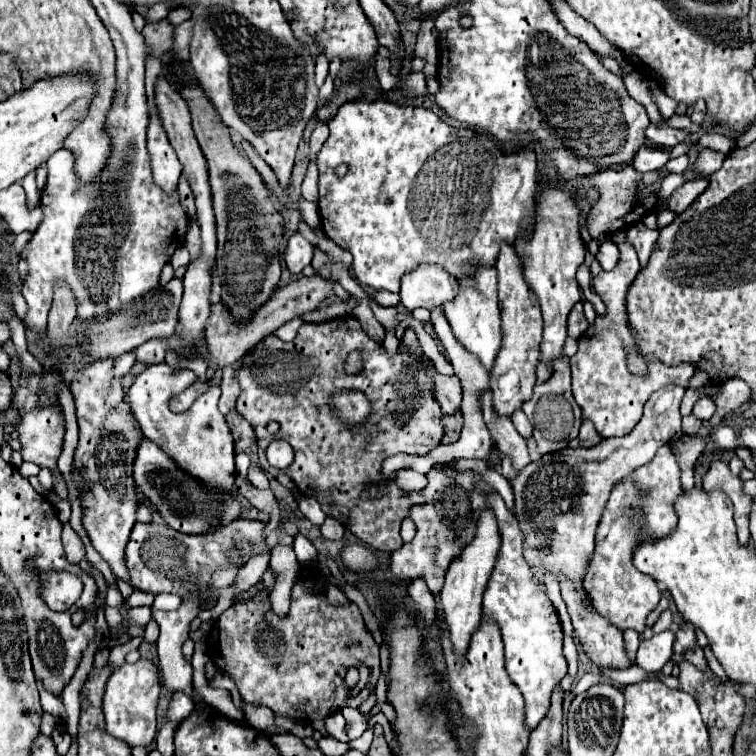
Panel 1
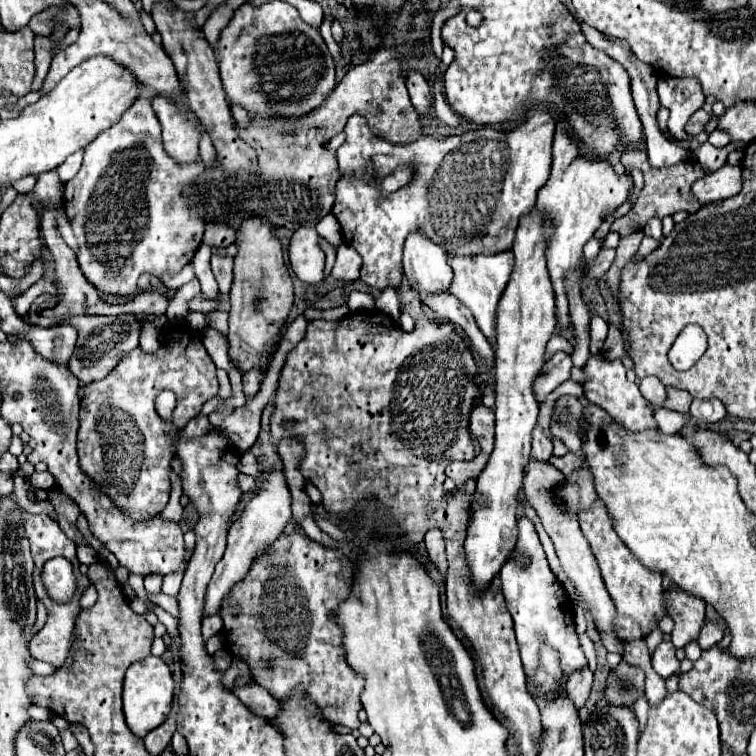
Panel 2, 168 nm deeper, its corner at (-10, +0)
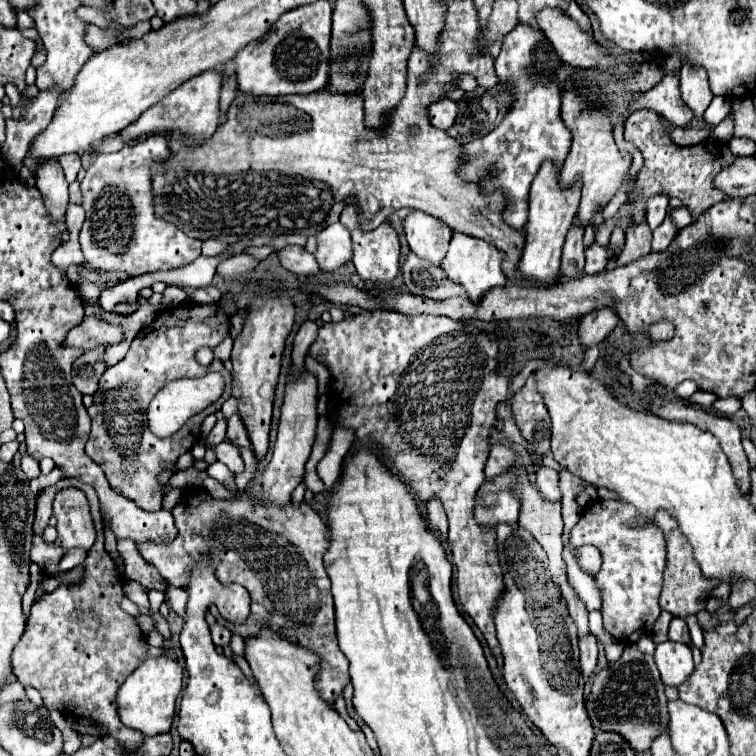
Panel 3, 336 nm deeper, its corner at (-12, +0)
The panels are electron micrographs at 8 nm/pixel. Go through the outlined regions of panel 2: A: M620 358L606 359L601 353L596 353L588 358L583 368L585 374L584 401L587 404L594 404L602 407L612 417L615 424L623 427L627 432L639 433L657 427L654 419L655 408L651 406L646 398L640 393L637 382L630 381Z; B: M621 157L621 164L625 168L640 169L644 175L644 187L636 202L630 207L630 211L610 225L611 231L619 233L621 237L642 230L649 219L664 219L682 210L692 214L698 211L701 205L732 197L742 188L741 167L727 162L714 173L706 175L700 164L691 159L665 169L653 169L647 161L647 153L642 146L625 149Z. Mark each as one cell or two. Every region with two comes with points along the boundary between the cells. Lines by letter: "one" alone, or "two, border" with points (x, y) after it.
A: one
B: two, border (704, 173), (690, 188), (691, 194), (701, 204)

